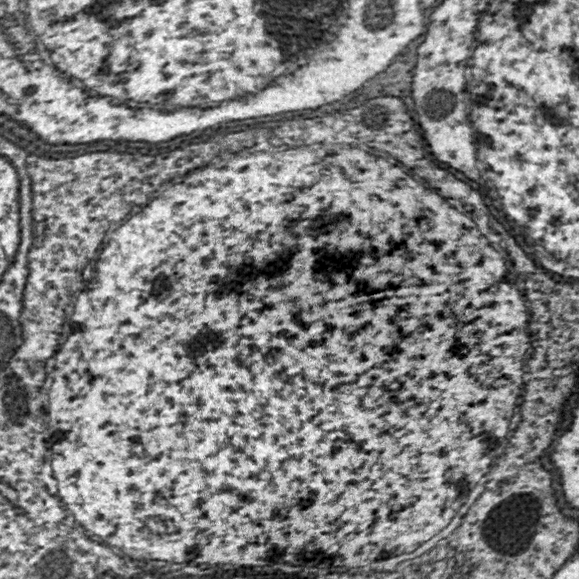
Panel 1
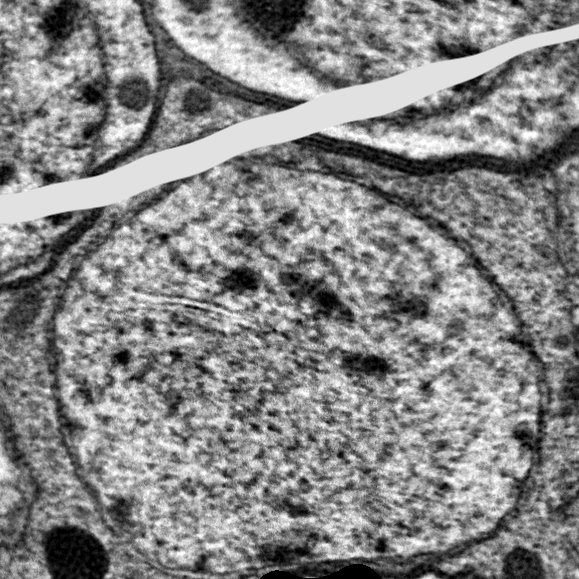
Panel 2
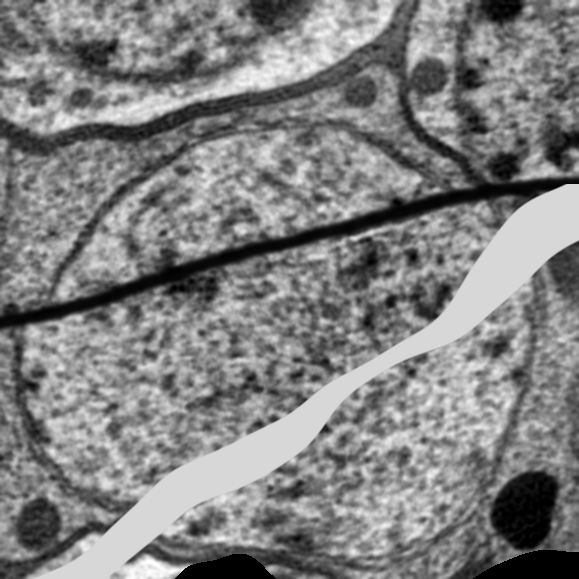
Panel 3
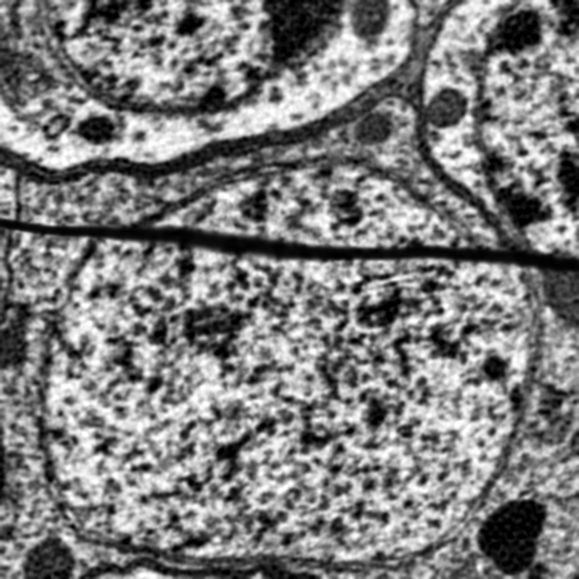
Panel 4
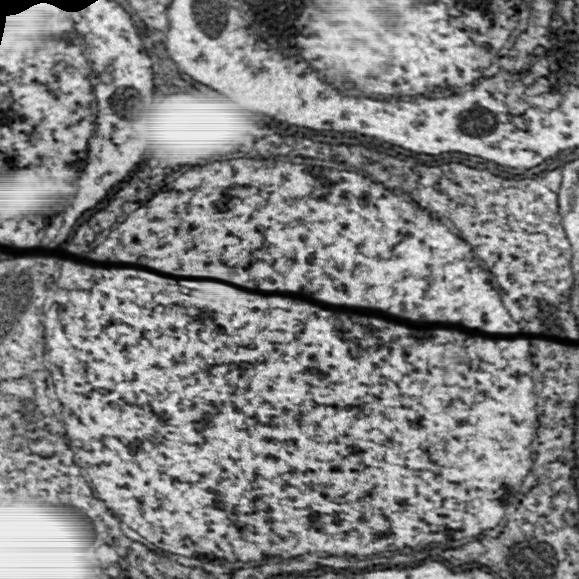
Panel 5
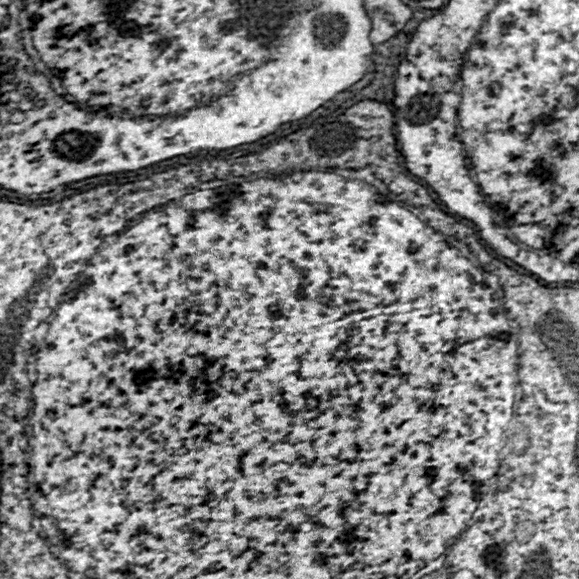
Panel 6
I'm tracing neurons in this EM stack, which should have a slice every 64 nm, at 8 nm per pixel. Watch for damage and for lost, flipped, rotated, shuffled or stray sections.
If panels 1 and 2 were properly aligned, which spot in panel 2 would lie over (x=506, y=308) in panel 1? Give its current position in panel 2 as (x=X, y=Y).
(x=77, y=315)

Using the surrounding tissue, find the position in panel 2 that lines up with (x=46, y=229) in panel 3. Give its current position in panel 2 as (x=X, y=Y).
(x=525, y=261)

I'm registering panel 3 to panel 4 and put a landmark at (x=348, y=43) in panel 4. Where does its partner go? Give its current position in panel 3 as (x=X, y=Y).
(x=330, y=6)

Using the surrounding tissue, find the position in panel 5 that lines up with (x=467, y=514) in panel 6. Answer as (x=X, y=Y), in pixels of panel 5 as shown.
(x=99, y=487)

